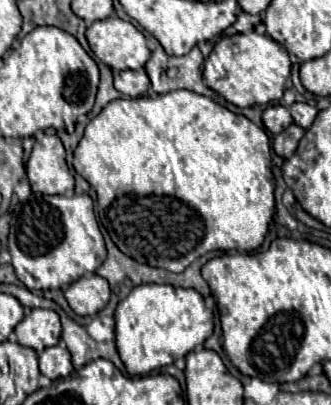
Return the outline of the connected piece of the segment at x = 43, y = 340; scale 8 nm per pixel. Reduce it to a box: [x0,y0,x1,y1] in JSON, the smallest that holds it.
[17,309,61,353]

